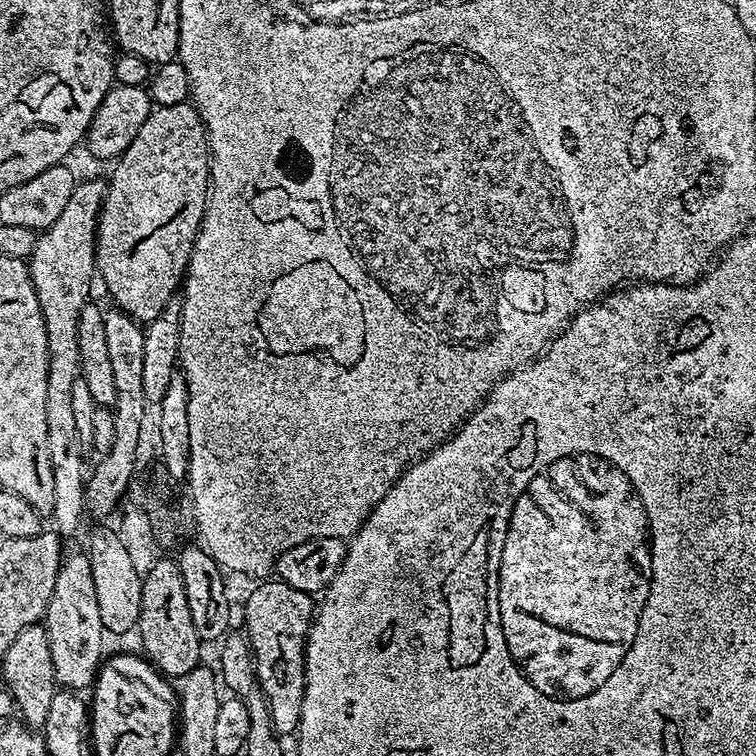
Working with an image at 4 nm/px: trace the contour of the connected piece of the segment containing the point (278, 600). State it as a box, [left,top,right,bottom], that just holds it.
[243,578,314,734]

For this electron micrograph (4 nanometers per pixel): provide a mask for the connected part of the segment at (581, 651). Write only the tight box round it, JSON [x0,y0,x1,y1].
[506,622,592,698]

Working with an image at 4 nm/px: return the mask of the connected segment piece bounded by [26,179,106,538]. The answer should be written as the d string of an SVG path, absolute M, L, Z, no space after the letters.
M81 179L74 186L74 194L70 194L70 199L66 201L66 206L62 210L60 217L54 221L48 228L43 229L37 235L36 245L32 250L31 256L26 260L28 265L28 273L30 274L30 282L34 286L34 294L38 294L38 306L42 310L42 322L46 326L46 354L48 355L48 365L46 366L46 450L50 450L50 470L54 470L54 506L50 513L50 519L53 520L55 531L61 537L67 538L72 536L80 528L80 519L83 518L84 512L86 516L86 505L84 502L84 486L86 483L86 467L84 468L84 458L80 454L82 441L78 434L78 426L74 423L74 409L72 408L72 388L74 382L80 379L80 359L78 358L78 314L82 312L82 306L89 303L92 292L92 276L97 275L96 270L96 224L100 220L100 208L104 204L104 193L106 191L105 181L100 180L84 180Z

